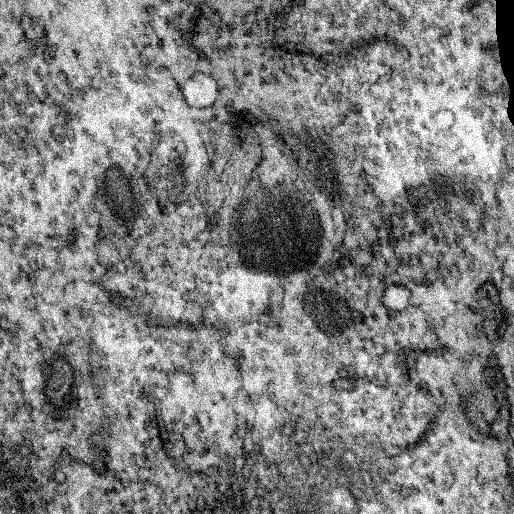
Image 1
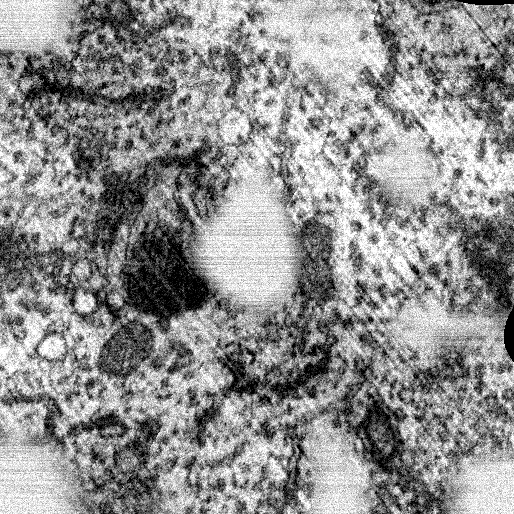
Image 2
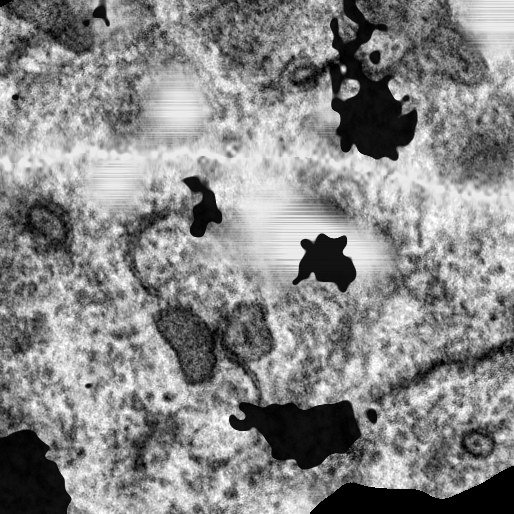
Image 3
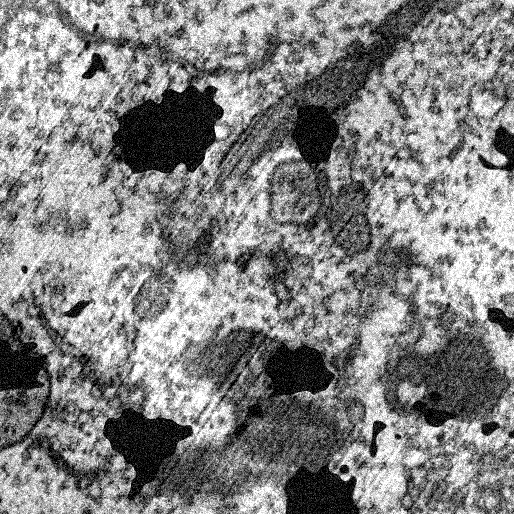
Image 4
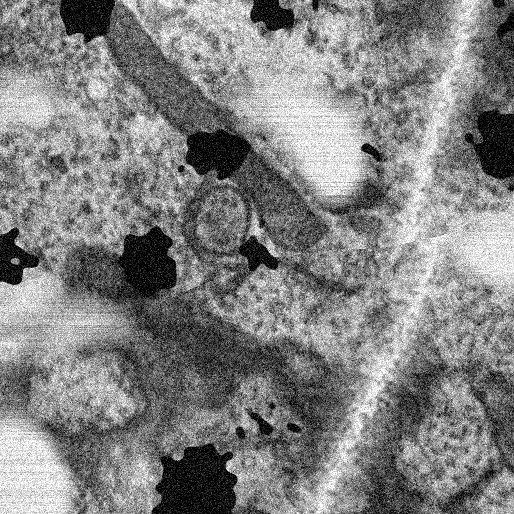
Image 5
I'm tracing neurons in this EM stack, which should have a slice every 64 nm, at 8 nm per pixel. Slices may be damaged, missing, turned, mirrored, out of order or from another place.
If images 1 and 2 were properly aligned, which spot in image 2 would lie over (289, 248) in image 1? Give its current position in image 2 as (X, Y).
(156, 290)

